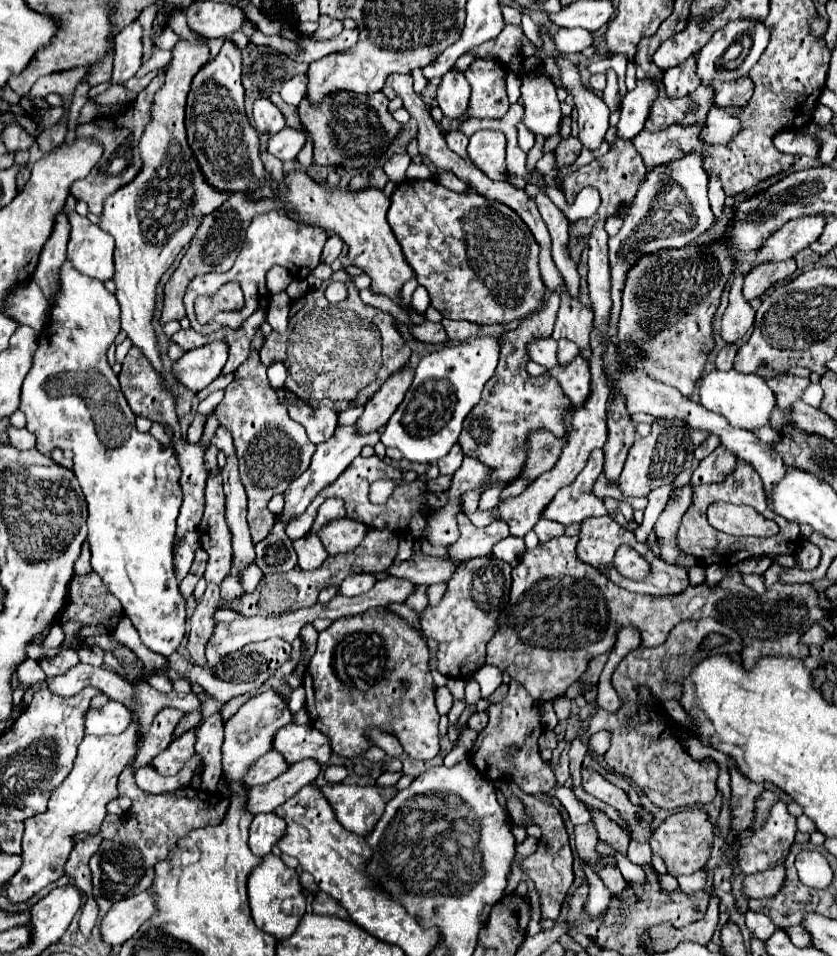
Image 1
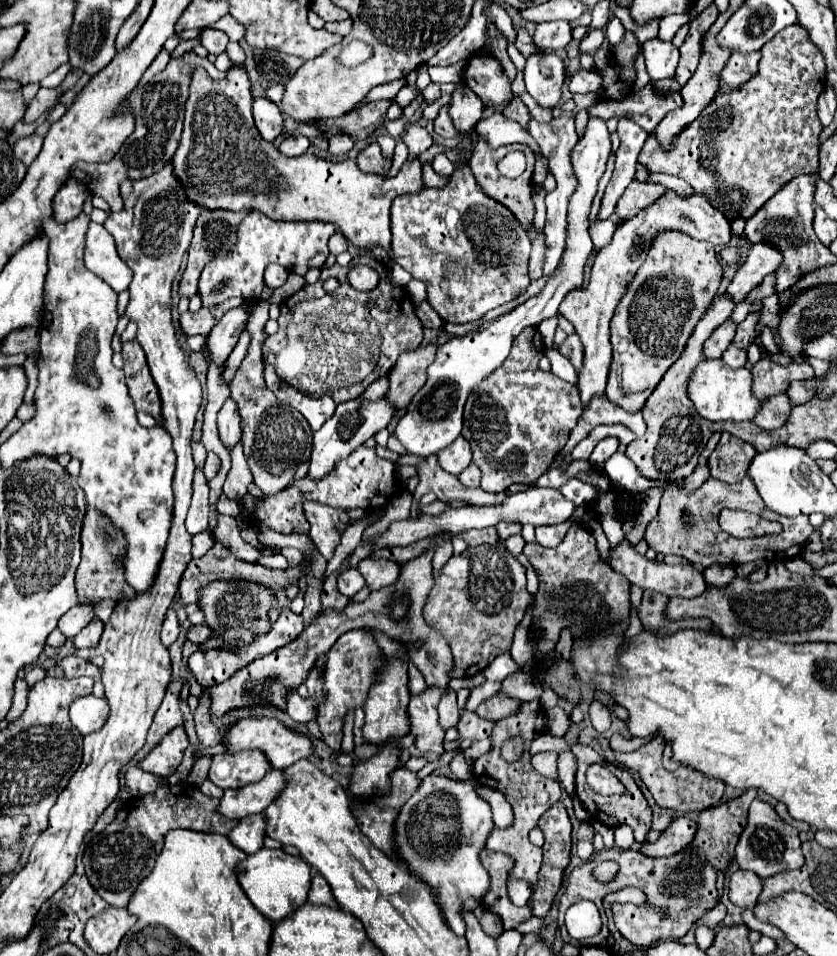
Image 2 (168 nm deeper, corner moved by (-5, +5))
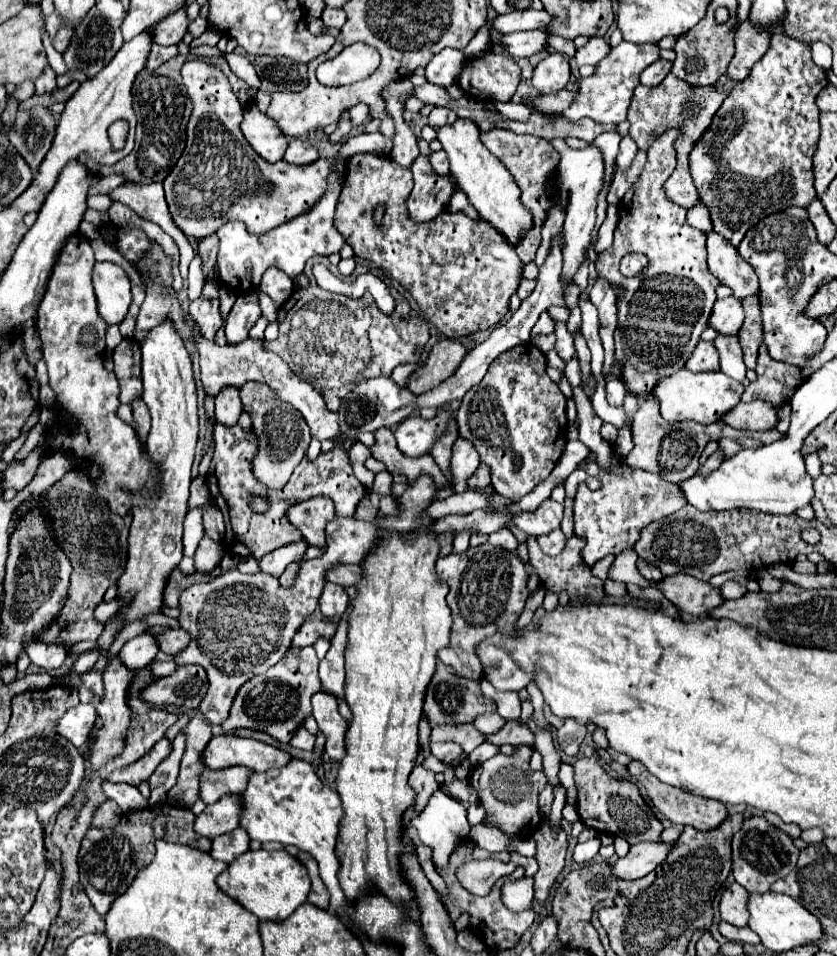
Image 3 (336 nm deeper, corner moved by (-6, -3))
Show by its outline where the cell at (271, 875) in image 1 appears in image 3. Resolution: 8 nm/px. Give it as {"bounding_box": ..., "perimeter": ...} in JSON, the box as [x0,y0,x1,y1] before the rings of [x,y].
{"bounding_box":[216,851,310,921],"perimeter":[[[252,851],[242,853],[236,861],[228,863],[228,867],[216,879],[218,887],[232,899],[236,899],[244,909],[254,913],[258,919],[282,921],[296,907],[306,903],[310,893],[310,877],[306,867],[288,851]]]}

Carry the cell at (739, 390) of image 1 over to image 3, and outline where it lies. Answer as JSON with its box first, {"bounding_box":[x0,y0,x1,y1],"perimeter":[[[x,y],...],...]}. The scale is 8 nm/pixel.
{"bounding_box":[652,369,744,425],"perimeter":[[[680,369],[672,373],[670,377],[662,377],[652,389],[652,397],[660,405],[660,415],[668,423],[678,423],[678,421],[688,421],[694,419],[696,423],[710,425],[714,421],[720,421],[720,415],[724,415],[728,409],[736,407],[740,403],[744,385],[738,383],[736,379],[724,375],[722,371],[716,373],[692,373],[688,369]]]}

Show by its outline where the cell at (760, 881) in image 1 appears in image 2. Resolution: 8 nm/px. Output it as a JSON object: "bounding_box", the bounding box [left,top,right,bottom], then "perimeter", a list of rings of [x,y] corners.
{"bounding_box":[729,869,763,909],"perimeter":[[[739,869],[739,871],[735,871],[735,873],[731,875],[729,899],[731,899],[735,905],[753,909],[761,891],[763,891],[763,879],[761,879],[761,877],[755,877],[755,873]]]}

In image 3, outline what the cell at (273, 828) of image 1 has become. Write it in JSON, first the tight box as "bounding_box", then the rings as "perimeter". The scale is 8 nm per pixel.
{"bounding_box":[210,827,250,863],"perimeter":[[[236,827],[232,833],[224,833],[224,835],[212,839],[210,857],[224,861],[224,863],[234,861],[238,855],[248,851],[248,841],[250,841],[248,833],[242,827]]]}

